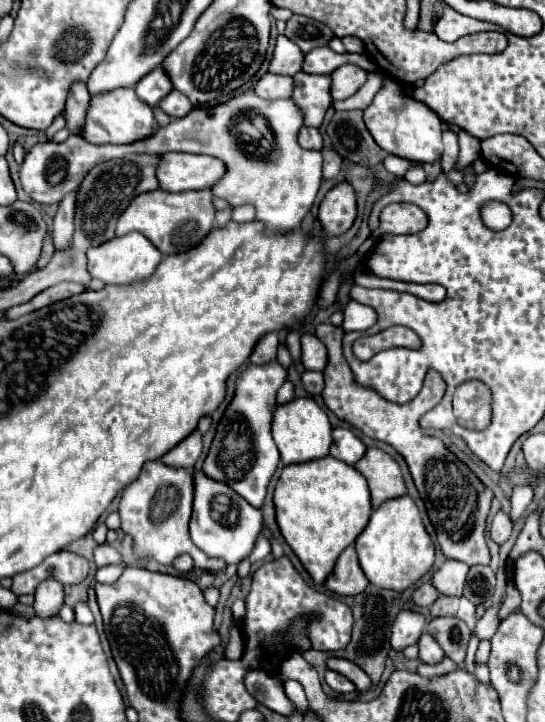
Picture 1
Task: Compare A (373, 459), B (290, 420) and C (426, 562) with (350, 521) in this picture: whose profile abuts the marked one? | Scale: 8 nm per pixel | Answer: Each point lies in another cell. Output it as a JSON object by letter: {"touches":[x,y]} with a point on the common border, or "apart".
{"A":{"touches":[366,483]},"B":{"touches":[308,460]},"C":{"touches":[364,527]}}

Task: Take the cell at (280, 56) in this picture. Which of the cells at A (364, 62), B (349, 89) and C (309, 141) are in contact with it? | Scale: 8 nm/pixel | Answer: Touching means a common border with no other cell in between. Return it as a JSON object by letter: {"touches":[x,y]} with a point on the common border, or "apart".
{"A":{"touches":[302,62]},"B":"apart","C":"apart"}

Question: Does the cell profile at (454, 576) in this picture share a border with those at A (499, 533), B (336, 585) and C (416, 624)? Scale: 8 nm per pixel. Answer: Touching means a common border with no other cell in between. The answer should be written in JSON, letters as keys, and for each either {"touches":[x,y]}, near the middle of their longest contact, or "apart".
{"A":"apart","B":"apart","C":"apart"}

